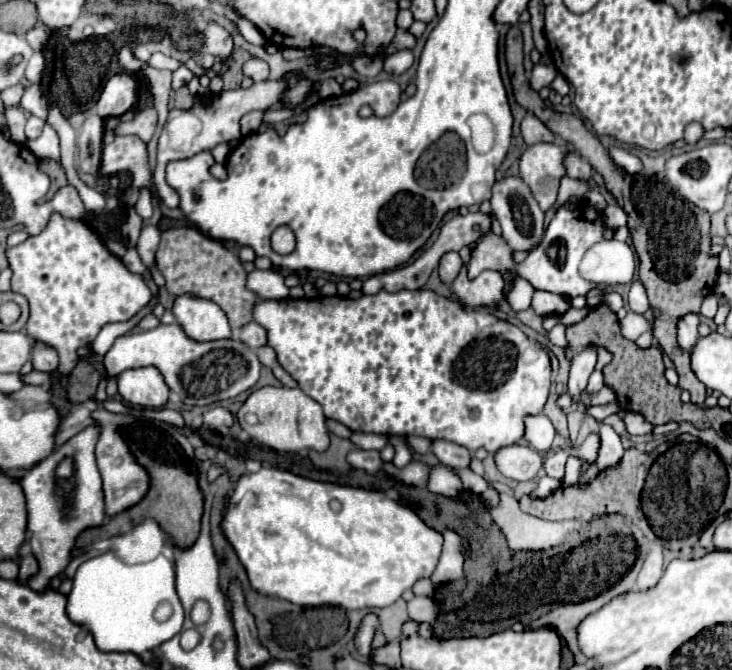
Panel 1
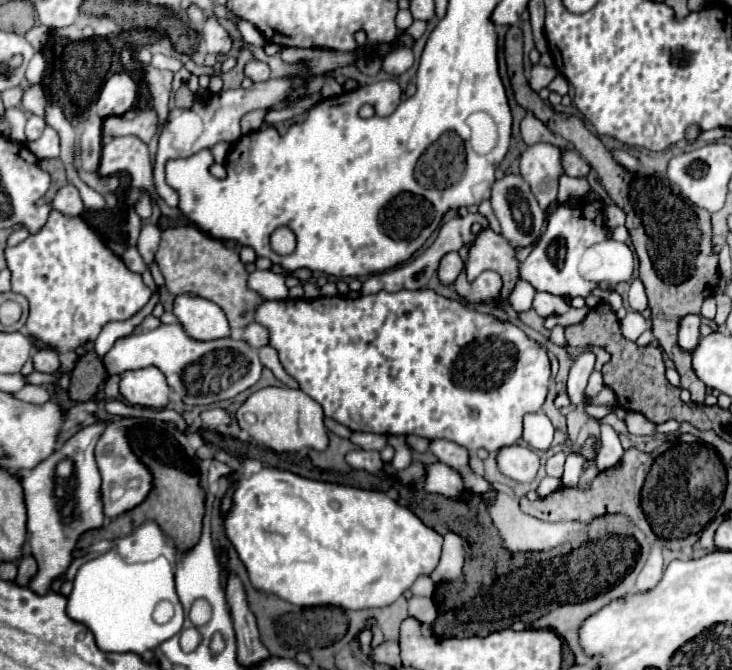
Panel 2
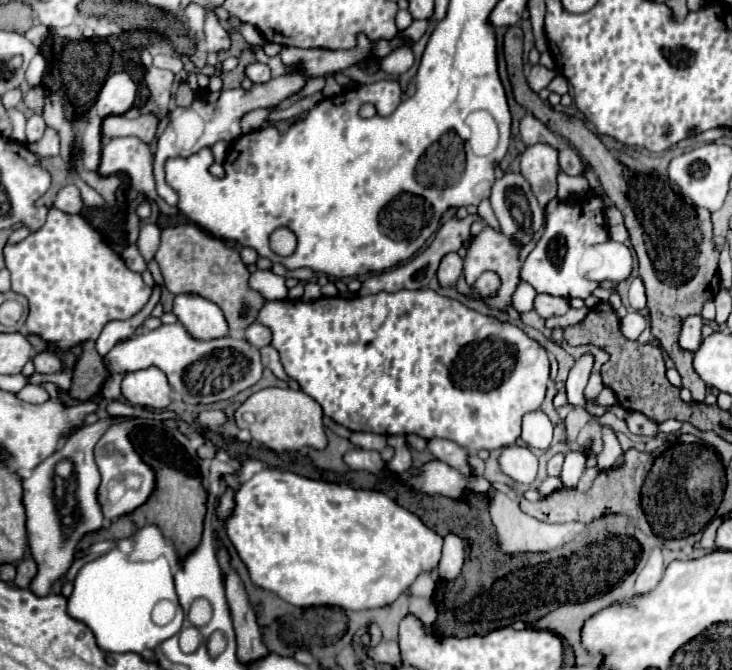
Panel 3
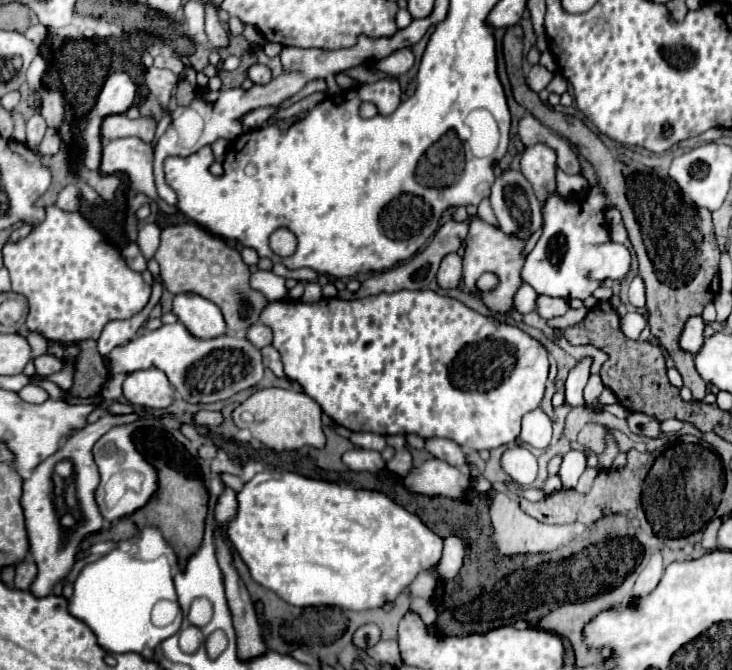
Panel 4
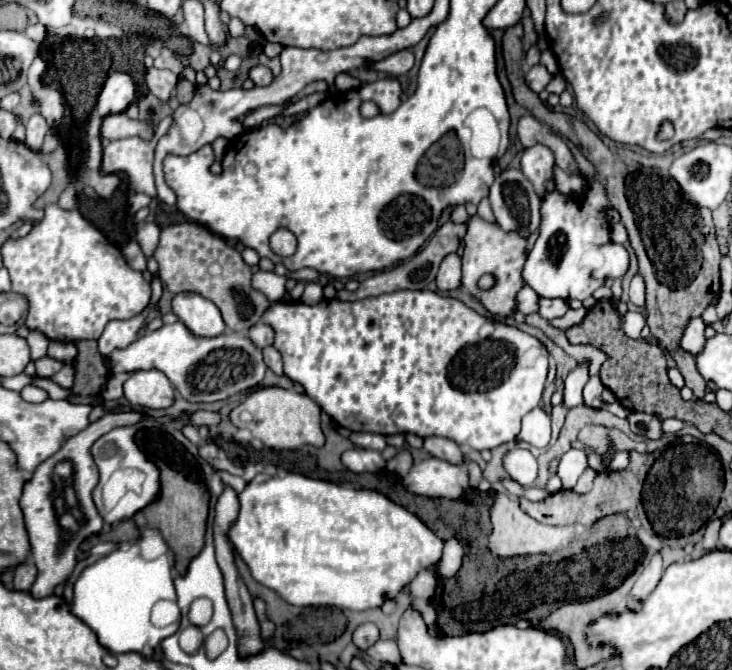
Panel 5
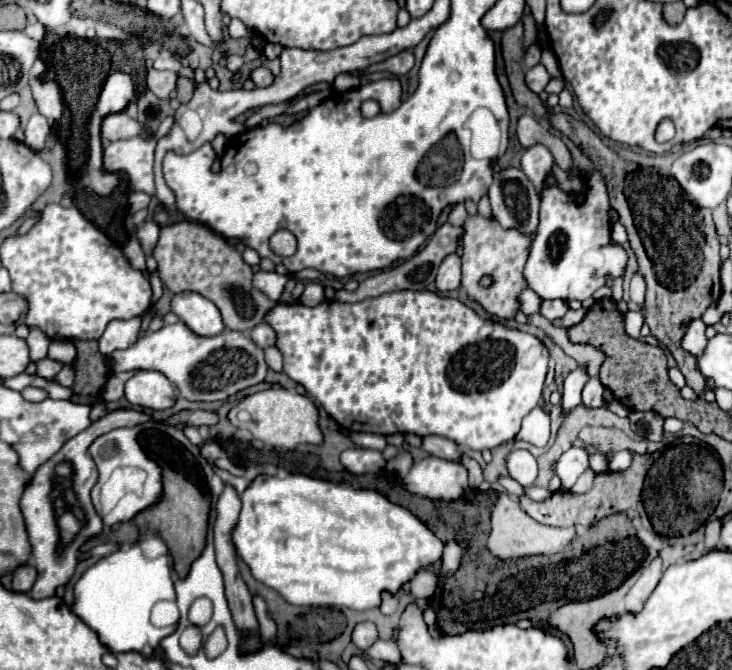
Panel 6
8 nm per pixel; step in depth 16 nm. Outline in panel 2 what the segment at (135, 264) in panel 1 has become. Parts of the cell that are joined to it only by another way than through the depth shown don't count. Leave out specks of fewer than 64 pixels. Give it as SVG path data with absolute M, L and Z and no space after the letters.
M128 246L128 248L124 250L124 254L122 254L122 260L124 260L124 264L126 264L132 272L142 274L142 272L146 270L146 264L144 264L142 256L138 254L138 248L136 248L136 246Z

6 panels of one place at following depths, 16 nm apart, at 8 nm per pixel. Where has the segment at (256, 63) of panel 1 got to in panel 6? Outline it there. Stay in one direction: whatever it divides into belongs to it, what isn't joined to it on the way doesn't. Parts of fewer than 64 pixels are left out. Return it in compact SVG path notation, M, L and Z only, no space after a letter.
M266 66L256 68L256 70L250 74L250 78L252 78L252 80L254 80L254 84L256 84L256 86L260 86L260 88L268 88L268 86L272 86L272 84L274 84L274 74L272 74Z

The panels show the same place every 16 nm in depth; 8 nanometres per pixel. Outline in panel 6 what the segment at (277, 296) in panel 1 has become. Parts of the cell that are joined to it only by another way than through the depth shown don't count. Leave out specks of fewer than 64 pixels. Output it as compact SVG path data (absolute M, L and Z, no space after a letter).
M260 270L260 272L254 274L254 280L252 280L252 282L254 282L256 288L260 288L260 292L264 292L270 300L278 302L280 294L282 294L282 290L284 290L284 284L286 284L290 278L292 278L290 272L286 272L286 274L276 274L276 272L264 272L264 270Z

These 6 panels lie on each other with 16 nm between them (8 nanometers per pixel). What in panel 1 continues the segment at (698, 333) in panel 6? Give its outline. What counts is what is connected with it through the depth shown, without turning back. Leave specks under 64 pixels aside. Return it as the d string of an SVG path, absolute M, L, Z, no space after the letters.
M686 314L684 318L680 318L680 322L678 322L680 348L692 350L692 344L696 344L696 340L698 340L698 326L700 326L700 318L696 314Z

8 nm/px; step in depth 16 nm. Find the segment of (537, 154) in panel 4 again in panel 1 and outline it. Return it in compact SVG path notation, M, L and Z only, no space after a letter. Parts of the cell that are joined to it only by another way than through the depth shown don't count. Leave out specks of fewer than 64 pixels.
M534 144L520 158L520 176L530 186L540 208L548 208L556 202L560 178L566 174L562 166L564 154L570 150L568 144Z

